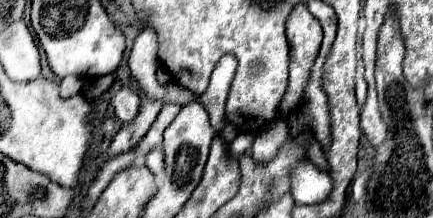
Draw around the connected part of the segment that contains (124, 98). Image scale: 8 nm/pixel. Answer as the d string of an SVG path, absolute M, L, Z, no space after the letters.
M122 87L112 97L112 107L114 107L114 111L116 111L116 115L118 115L118 119L122 123L130 123L136 117L138 109L140 109L140 97L138 97L138 93L134 89Z

